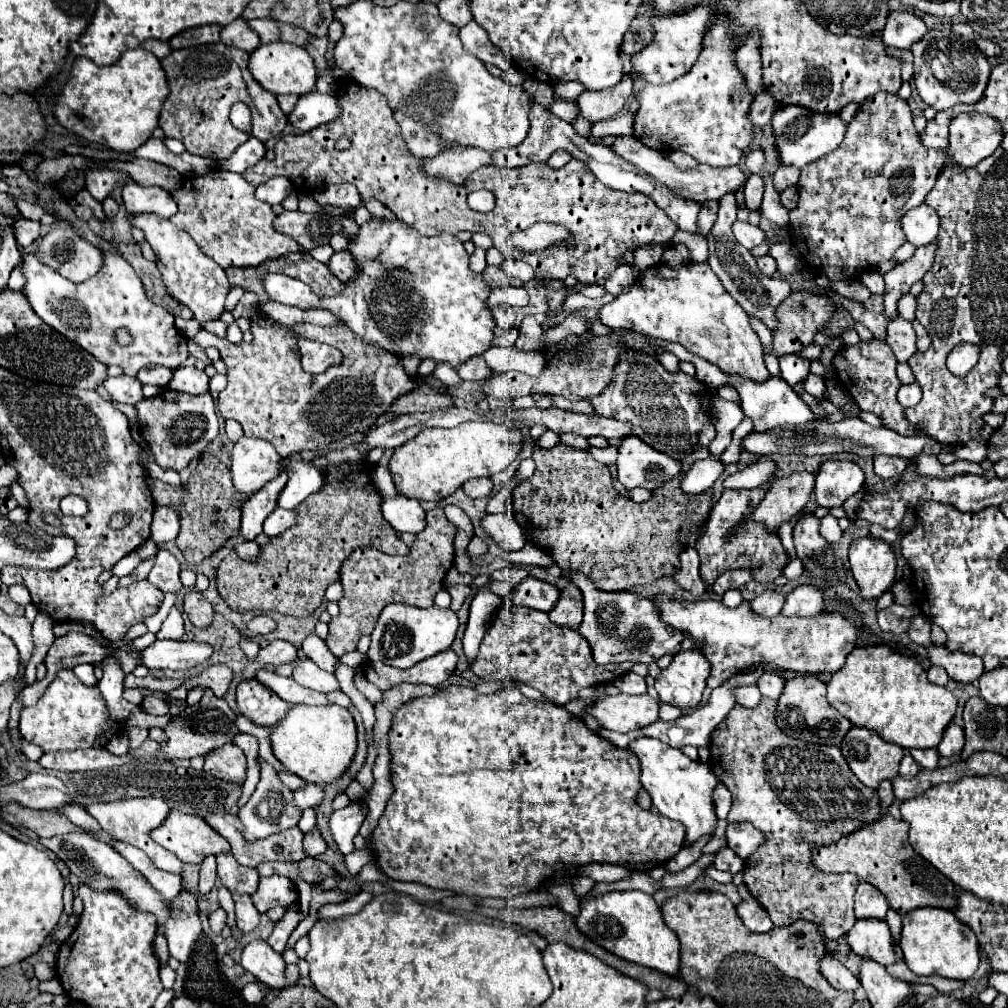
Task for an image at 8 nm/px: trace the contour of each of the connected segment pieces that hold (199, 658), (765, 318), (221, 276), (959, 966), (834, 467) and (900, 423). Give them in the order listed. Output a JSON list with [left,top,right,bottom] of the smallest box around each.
[[141,641,213,671],[707,193,791,329],[127,213,229,323],[901,909,979,981],[815,461,863,507],[833,341,915,435]]

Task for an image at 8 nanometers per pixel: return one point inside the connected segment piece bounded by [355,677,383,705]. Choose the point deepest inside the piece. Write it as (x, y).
(372, 693)

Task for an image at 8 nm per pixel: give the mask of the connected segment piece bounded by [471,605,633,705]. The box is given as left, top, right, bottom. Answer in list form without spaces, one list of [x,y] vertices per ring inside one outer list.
[[[505,605],[497,613],[495,623],[487,629],[479,647],[479,657],[471,665],[473,673],[483,681],[521,681],[541,691],[543,697],[555,705],[565,705],[567,701],[577,699],[577,693],[583,687],[611,683],[619,675],[631,671],[631,667],[631,663],[597,665],[591,657],[589,643],[577,629],[559,627],[549,621],[547,613],[519,605]]]

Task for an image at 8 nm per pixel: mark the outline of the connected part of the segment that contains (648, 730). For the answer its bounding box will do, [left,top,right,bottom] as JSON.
[599,663,765,749]

